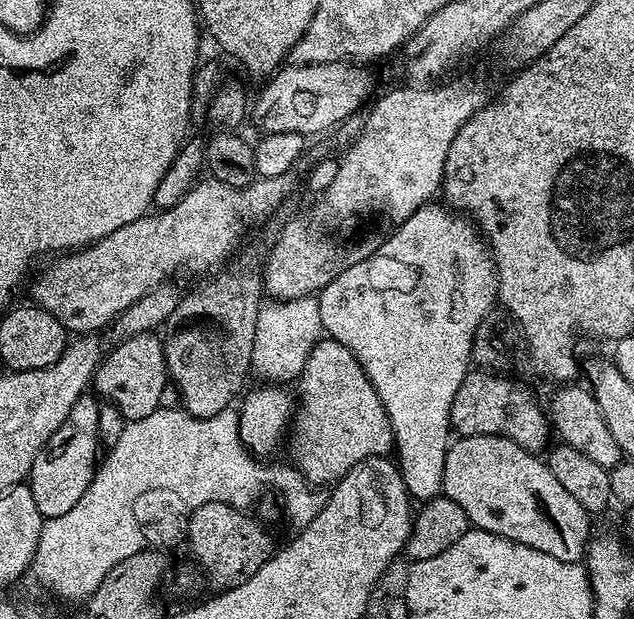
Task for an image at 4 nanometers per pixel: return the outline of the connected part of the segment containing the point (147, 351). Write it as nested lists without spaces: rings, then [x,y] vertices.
[[[153,331],[136,334],[121,342],[115,343],[105,353],[105,359],[98,365],[98,370],[93,376],[92,388],[103,401],[115,404],[126,415],[127,421],[148,418],[163,403],[162,391],[168,388],[168,373],[166,370],[166,355],[162,349],[163,341],[156,338]]]

